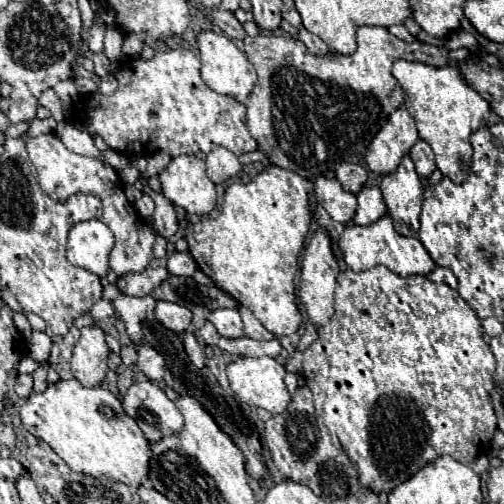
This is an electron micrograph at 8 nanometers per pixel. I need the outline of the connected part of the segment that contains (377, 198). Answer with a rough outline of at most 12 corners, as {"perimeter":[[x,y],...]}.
{"perimeter":[[363,187],[355,225],[369,225],[387,213],[379,187]]}

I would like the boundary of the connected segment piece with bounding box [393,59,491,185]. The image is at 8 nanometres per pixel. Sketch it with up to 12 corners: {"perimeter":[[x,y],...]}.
{"perimeter":[[401,59],[393,77],[443,177],[461,185],[489,103],[459,69]]}

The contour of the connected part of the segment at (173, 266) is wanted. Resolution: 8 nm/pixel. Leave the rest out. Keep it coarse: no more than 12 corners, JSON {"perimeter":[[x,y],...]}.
{"perimeter":[[173,253],[167,257],[171,275],[189,277],[197,271],[193,257]]}

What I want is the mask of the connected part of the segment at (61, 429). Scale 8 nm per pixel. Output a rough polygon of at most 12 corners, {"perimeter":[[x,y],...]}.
{"perimeter":[[47,385],[25,429],[77,473],[139,487],[151,443],[103,387]]}

